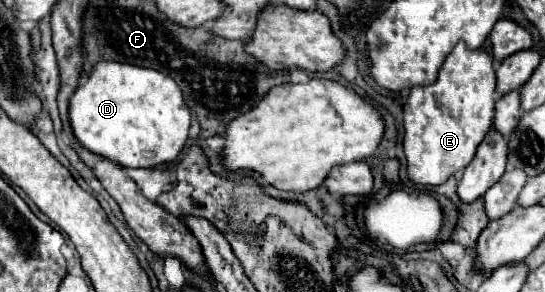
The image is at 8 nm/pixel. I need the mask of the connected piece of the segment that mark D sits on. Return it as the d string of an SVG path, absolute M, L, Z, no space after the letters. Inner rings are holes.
M101 62L71 96L69 122L73 136L89 152L125 168L157 168L175 162L183 150L191 110L169 76L131 64Z

